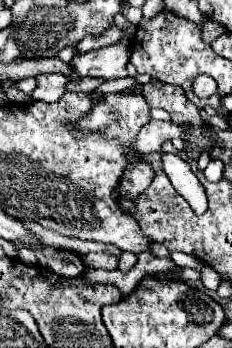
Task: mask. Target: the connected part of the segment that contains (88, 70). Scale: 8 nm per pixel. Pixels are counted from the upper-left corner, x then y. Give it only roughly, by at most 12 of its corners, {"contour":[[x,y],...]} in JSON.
{"contour":[[131,42],[75,56],[79,76],[125,78]]}

